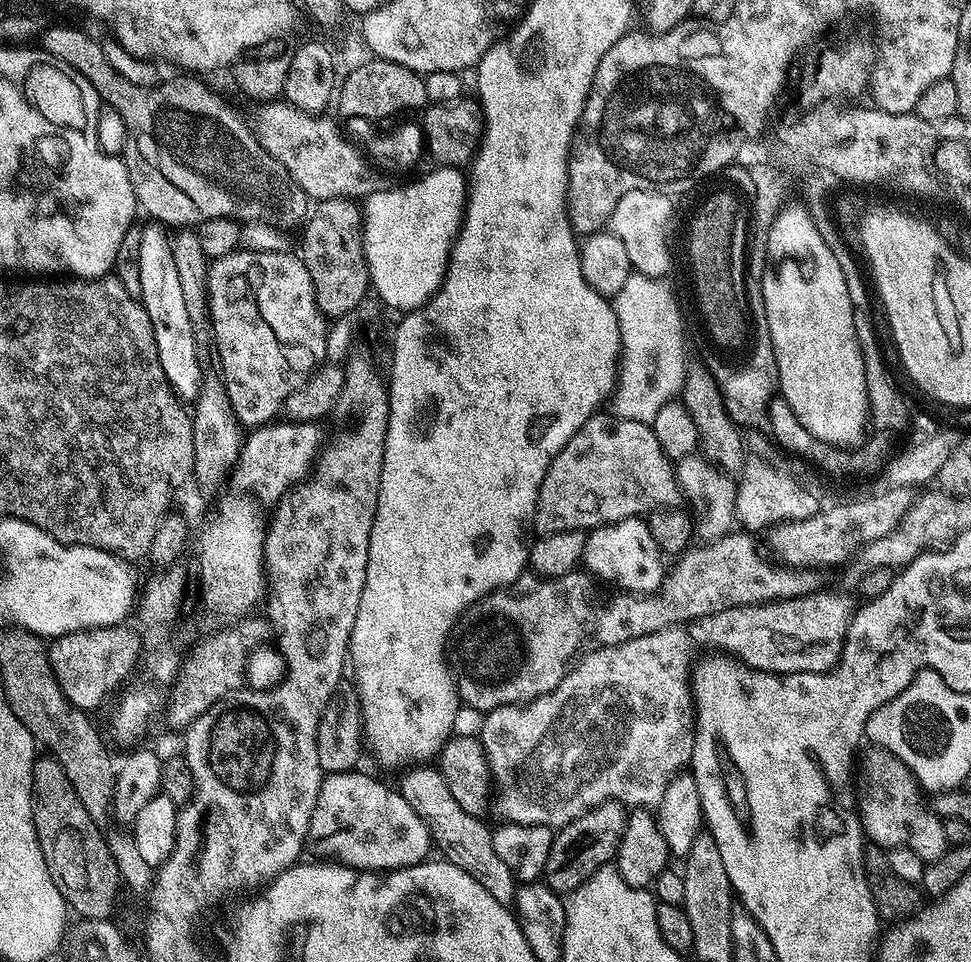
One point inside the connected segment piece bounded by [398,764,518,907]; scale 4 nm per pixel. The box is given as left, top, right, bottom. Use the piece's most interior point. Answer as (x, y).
(464, 840)

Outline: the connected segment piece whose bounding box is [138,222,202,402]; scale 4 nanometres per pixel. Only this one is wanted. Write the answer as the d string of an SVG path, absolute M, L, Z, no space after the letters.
M148 222L143 225L144 233L142 234L142 250L140 251L140 257L138 258L138 266L142 266L142 294L138 298L140 303L144 305L146 314L150 314L150 322L154 326L154 342L158 346L158 362L162 362L162 370L164 371L164 377L168 379L168 385L172 388L173 393L181 401L189 402L195 401L200 394L202 387L202 380L200 380L200 348L196 345L196 330L198 330L197 325L192 322L189 311L185 307L185 299L182 298L181 283L178 282L177 267L174 266L174 257L171 254L172 242L167 232L165 225L159 222Z

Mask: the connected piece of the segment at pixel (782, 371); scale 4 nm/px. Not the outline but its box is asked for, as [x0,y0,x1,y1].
[758,204,869,445]

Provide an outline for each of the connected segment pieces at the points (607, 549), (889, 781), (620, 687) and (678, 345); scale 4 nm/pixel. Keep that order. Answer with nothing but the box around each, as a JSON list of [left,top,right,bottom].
[[582,516,666,594],[858,746,950,862],[479,626,696,830],[612,272,688,425]]

